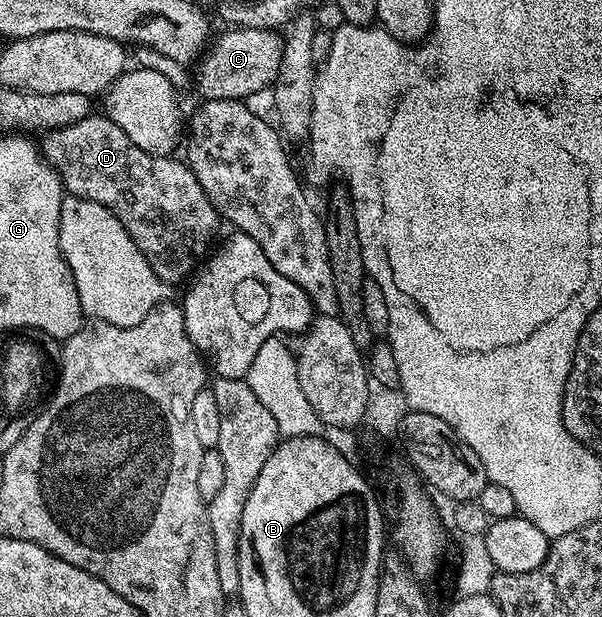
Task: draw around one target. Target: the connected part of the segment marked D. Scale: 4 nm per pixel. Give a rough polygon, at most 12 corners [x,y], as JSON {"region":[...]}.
{"region":[[92,115],[44,134],[64,190],[105,206],[171,285],[221,218],[174,156]]}

